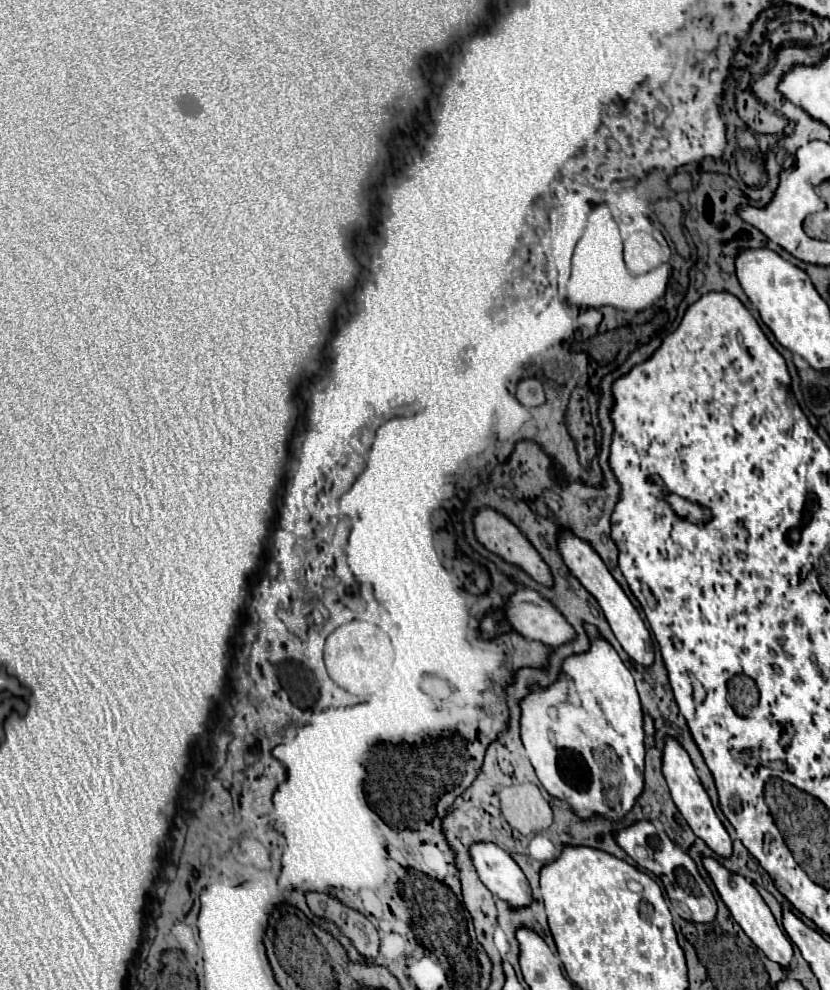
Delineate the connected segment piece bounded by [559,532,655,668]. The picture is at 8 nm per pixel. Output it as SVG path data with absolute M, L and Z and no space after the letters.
M571 532L561 534L559 538L559 550L561 556L565 560L565 564L569 566L569 570L573 572L573 576L597 598L599 606L605 612L605 618L615 634L615 638L619 640L619 644L623 646L623 650L641 666L649 668L653 666L655 660L655 648L653 648L653 640L651 640L651 630L645 626L641 614L637 612L637 608L631 604L631 600L627 598L627 594L621 590L621 586L615 582L615 578L609 574L609 570L605 568L605 564L601 562L601 558L597 556L597 552L583 540L579 540L577 536L573 536Z

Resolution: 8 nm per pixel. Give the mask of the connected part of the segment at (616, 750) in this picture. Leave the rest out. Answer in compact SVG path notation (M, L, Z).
M585 626L591 638L591 650L565 660L563 674L557 684L547 690L535 688L521 704L521 740L527 748L529 760L537 772L541 786L561 802L567 802L573 814L581 820L601 816L611 822L623 822L625 814L633 810L645 786L645 730L643 708L635 688L635 680L619 654L605 642L593 626Z

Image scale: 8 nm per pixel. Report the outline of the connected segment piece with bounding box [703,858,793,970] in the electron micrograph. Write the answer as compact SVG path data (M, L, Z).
M703 858L703 866L707 868L707 872L713 878L713 884L721 896L721 900L725 902L725 906L729 908L729 912L733 914L735 922L743 928L743 932L753 940L753 944L757 948L761 948L765 952L765 956L773 962L777 962L783 970L791 968L793 962L793 944L787 936L783 936L783 930L779 928L779 924L775 922L769 906L765 904L765 900L761 898L761 894L757 892L757 888L753 884L749 884L743 876L733 874L729 870L725 870L717 860L713 858Z

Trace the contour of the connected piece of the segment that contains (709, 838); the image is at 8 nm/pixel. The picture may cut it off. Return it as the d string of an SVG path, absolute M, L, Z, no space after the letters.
M667 738L665 742L665 754L663 754L663 776L669 784L669 790L671 790L671 796L673 796L673 802L675 806L679 808L679 812L683 814L685 822L691 826L691 830L695 832L695 836L699 836L717 856L721 858L731 858L733 854L733 842L725 830L725 826L721 824L721 820L717 818L715 814L715 808L687 756L687 752L681 748L681 744L673 738Z

